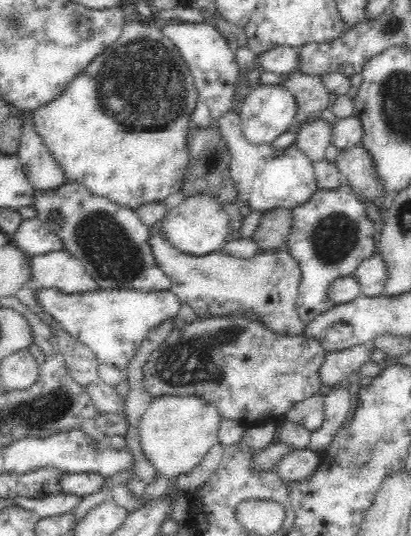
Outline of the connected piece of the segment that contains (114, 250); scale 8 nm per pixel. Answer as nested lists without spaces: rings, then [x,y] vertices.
[[[69,180],[57,192],[37,191],[33,207],[37,209],[37,218],[61,237],[65,250],[80,259],[98,288],[170,288],[170,278],[157,264],[149,243],[154,228],[143,223],[134,209],[95,196],[87,187]]]

